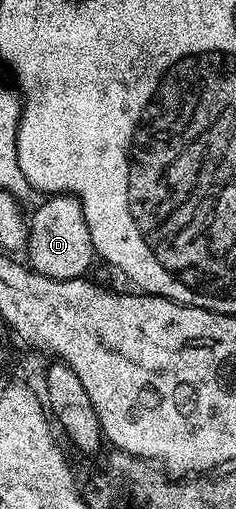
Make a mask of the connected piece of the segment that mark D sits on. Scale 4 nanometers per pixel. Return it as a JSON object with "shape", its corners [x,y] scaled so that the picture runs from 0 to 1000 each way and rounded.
{"shape":[[[216,383],[127,417],[106,515],[161,540],[212,548],[347,548],[407,509],[394,466],[377,466],[377,442],[360,434],[360,411],[343,411],[343,395],[322,383]]]}

